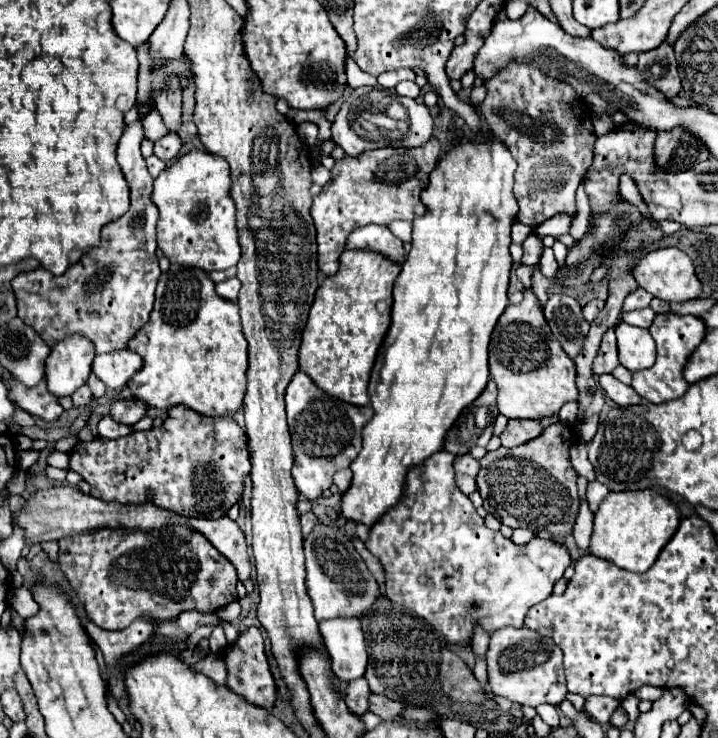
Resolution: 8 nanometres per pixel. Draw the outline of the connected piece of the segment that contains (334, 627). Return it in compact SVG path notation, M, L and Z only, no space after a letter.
M330 619L320 621L320 635L328 649L332 671L344 681L364 677L368 655L364 633L358 619Z

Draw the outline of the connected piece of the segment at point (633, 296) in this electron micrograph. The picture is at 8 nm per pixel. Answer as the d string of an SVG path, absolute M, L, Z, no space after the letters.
M634 289L634 293L630 293L626 299L624 299L624 307L622 307L622 311L630 311L630 309L644 309L644 307L648 307L650 305L650 301L652 301L652 295L648 293L648 291L644 291L644 289Z

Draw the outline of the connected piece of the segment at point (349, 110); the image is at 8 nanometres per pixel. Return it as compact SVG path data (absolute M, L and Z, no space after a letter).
M358 87L344 99L340 111L332 123L332 139L346 151L346 155L360 155L364 151L382 149L382 147L418 147L432 137L434 121L426 105L410 99L410 109L400 101L400 95L394 89Z

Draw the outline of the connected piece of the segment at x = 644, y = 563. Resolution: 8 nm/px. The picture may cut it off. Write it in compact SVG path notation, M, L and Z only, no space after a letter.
M652 489L608 493L594 513L594 529L588 551L626 571L644 573L654 565L662 547L678 529L678 523L680 513L676 505Z

